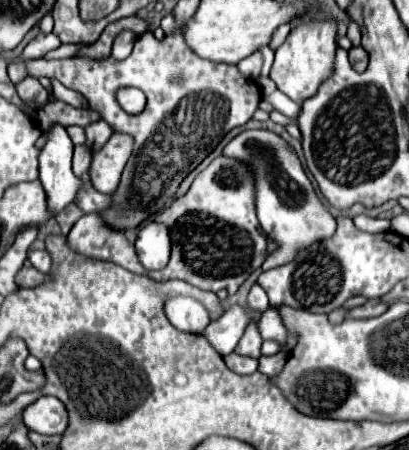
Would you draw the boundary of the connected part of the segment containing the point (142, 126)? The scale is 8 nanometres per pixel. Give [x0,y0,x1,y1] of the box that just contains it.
[25,32,261,232]

